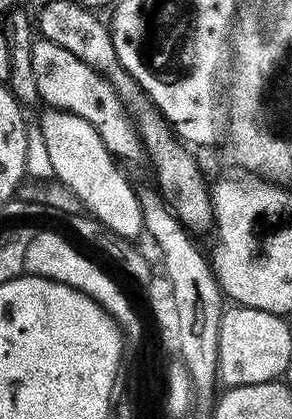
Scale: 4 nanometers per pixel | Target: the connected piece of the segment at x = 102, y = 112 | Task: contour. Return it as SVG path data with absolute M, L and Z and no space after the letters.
M40 37L32 44L34 78L38 85L38 93L49 108L57 111L69 111L78 117L88 119L90 125L98 131L102 141L117 160L125 159L128 163L136 163L145 158L143 142L126 110L123 99L116 93L116 88L101 72L86 65L70 49L62 49L62 45L52 43Z

